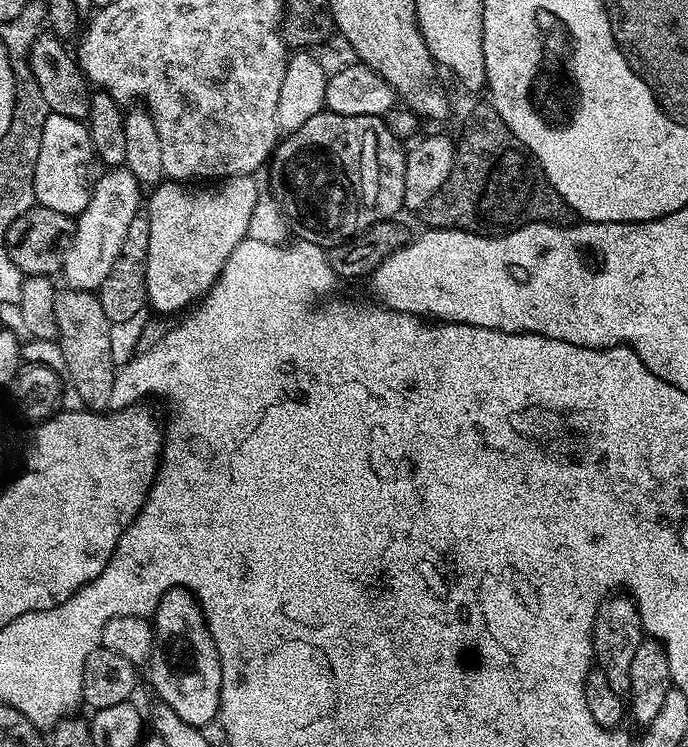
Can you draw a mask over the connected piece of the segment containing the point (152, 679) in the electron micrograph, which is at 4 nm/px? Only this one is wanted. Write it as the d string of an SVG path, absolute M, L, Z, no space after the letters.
M172 588L160 599L154 613L155 644L152 655L146 663L148 680L157 692L159 703L182 718L190 726L204 730L207 724L217 719L220 714L220 695L222 694L222 662L218 658L218 650L214 646L214 638L208 629L204 612L200 603L187 588Z

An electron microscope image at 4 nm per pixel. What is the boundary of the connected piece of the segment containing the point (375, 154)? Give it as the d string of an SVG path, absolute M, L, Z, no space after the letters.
M318 112L277 143L270 157L271 168L270 191L280 204L291 235L297 241L305 240L321 246L342 244L378 222L393 219L396 211L404 208L406 148L397 136L390 134L383 116Z

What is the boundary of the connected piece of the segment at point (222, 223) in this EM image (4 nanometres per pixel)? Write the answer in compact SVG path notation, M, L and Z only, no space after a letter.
M229 176L207 186L197 186L192 182L177 182L165 179L151 189L152 197L146 200L146 215L150 222L150 250L146 258L147 307L156 312L180 312L191 309L204 299L222 274L234 246L249 239L248 227L254 206L262 191L256 185L257 177Z

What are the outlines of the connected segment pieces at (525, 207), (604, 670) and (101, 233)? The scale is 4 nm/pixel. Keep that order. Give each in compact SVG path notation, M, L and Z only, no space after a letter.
M483 102L468 116L464 124L464 133L456 144L454 166L450 170L450 178L442 186L442 190L423 209L425 225L428 228L457 228L463 232L479 232L481 234L503 234L512 232L527 224L563 224L573 223L574 213L571 206L554 190L554 186L546 178L546 174L536 163L536 157L528 151L528 147L513 134L506 122L494 110L490 102Z
M616 594L601 604L595 614L594 626L590 628L588 647L589 672L598 672L604 676L605 683L613 693L620 698L631 697L630 670L631 664L635 663L636 653L645 646L646 641L653 639L646 630L645 620L636 609L636 603L627 595Z
M126 166L119 168L108 168L105 176L95 181L92 185L92 197L86 206L86 210L82 210L80 215L75 217L76 230L72 233L72 241L64 255L64 267L62 269L62 277L64 276L64 284L69 288L77 288L78 290L86 290L87 292L96 292L100 283L106 278L106 274L110 274L110 266L114 266L114 258L118 258L118 254L122 250L122 242L126 239L126 229L130 227L130 222L134 222L134 218L141 215L142 212L142 196L140 200L140 191L142 185L138 178L134 178L134 174Z

